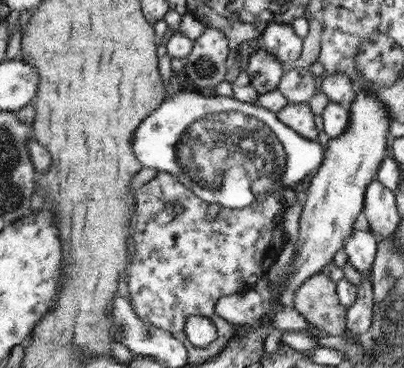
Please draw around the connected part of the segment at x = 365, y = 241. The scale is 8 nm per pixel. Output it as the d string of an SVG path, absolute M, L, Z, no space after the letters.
M370 228L368 230L353 230L349 238L345 239L345 252L348 256L347 263L356 271L367 273L375 260L378 236Z

